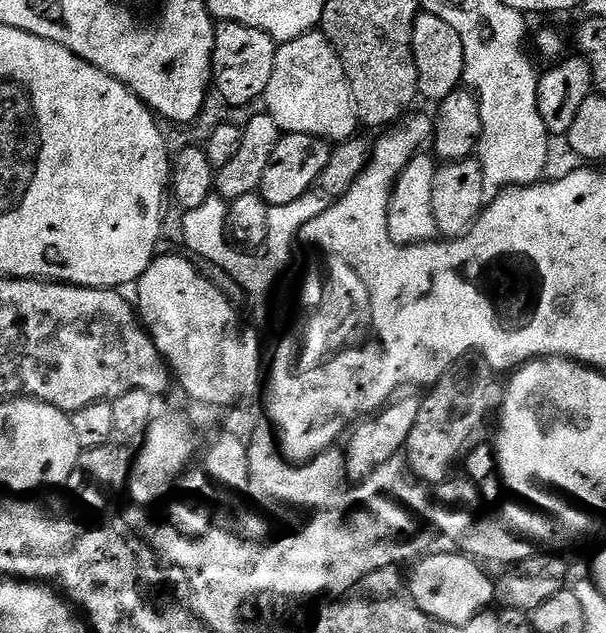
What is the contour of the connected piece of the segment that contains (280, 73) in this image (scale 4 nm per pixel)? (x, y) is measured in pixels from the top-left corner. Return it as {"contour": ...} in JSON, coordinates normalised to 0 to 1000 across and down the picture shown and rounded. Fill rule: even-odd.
{"contour":[[[530,49],[467,66],[457,81],[436,155],[437,177],[465,210],[493,210],[563,226],[592,209],[587,163],[551,71]]]}

